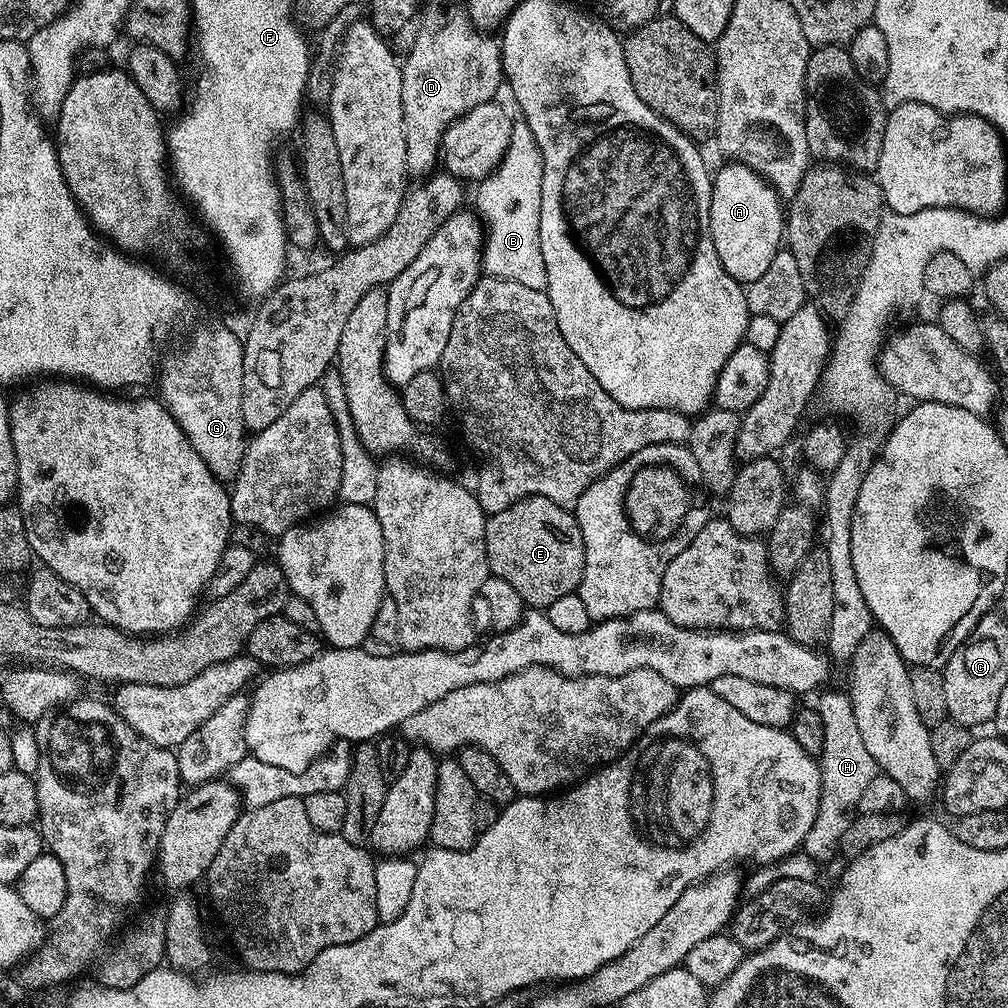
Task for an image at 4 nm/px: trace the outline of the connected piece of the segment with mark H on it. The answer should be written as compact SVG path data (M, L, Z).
M847 693L822 695L819 702L816 702L816 709L824 724L823 748L818 755L819 804L814 824L804 839L802 852L818 864L824 864L841 851L842 837L858 815L858 801L866 790L867 783L877 776L878 767L862 741Z

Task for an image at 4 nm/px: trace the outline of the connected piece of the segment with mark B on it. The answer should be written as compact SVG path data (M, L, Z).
M523 122L513 123L508 152L492 175L479 181L475 205L486 221L483 271L510 282L522 282L522 286L539 292L548 287L548 271L542 262L540 245L543 169L544 159L530 126Z

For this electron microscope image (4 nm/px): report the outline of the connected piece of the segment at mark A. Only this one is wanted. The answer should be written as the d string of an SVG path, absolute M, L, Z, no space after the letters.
M735 162L725 165L720 173L712 176L710 234L726 274L747 286L762 278L770 262L774 262L774 254L782 251L782 241L786 236L786 212L776 189L757 172Z

